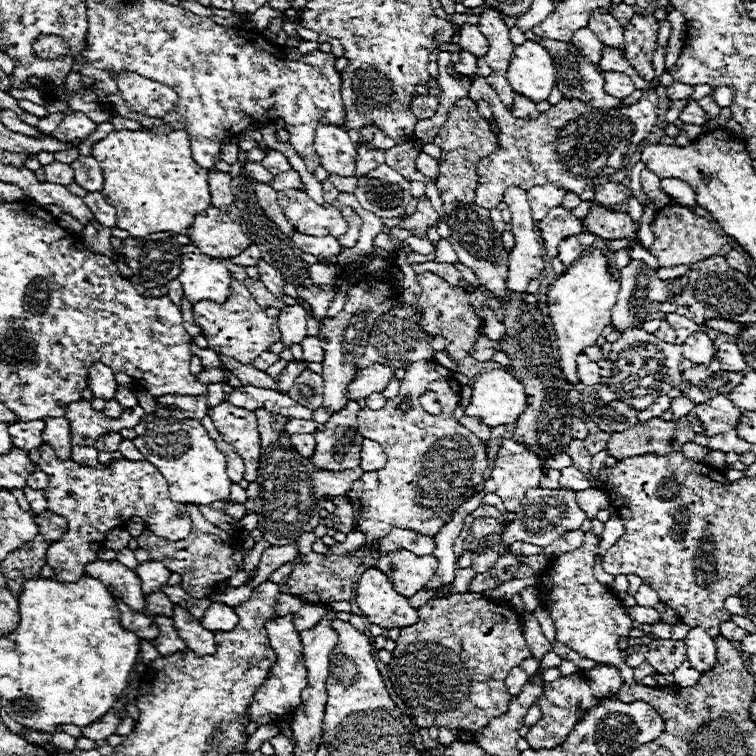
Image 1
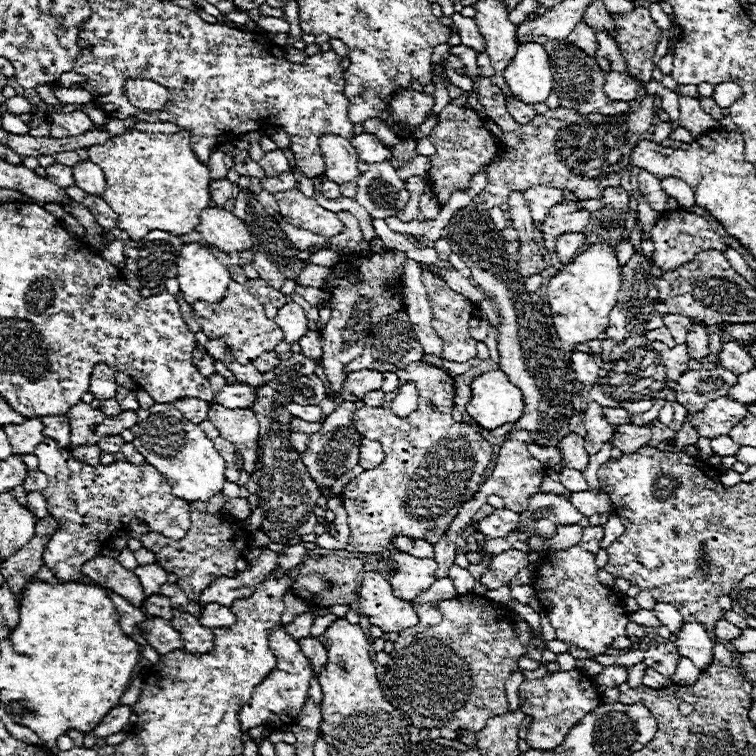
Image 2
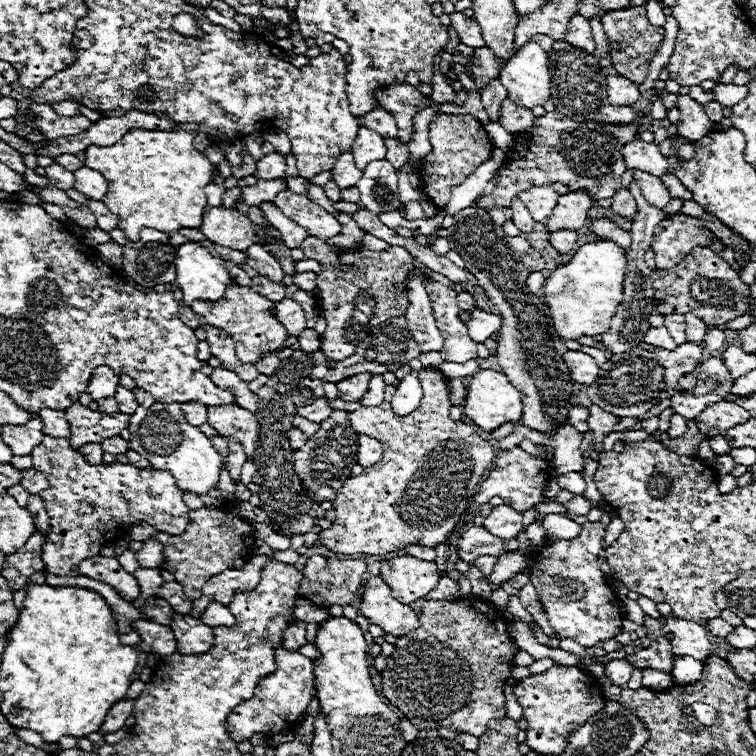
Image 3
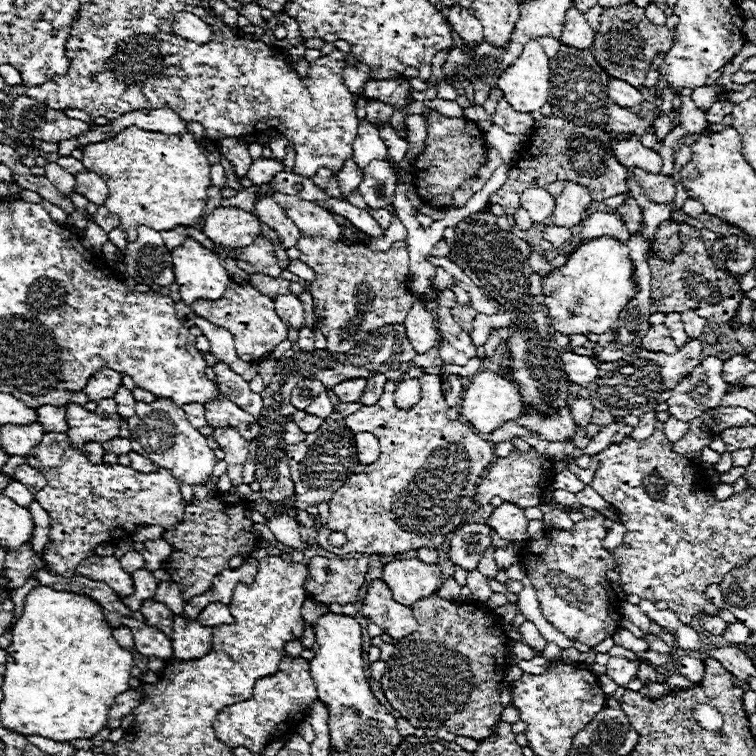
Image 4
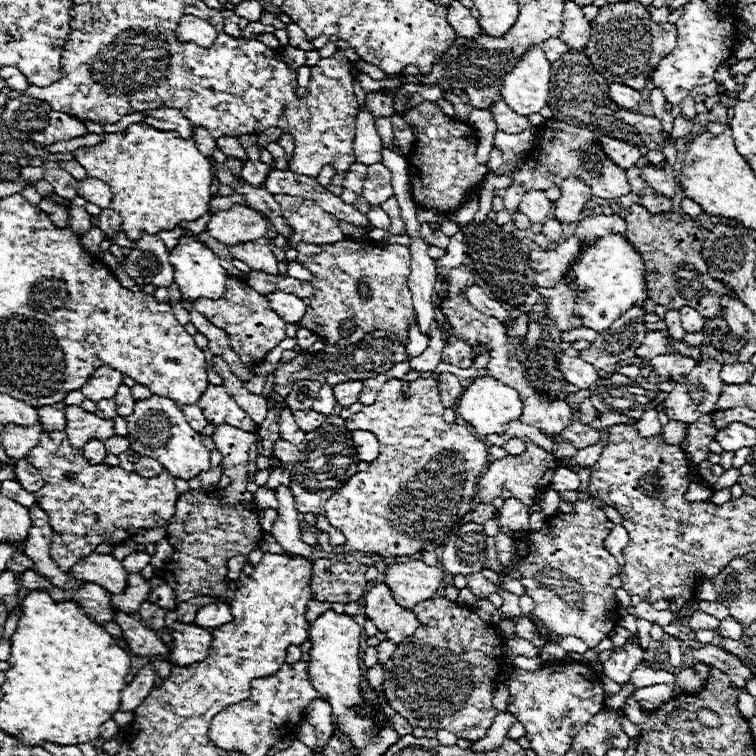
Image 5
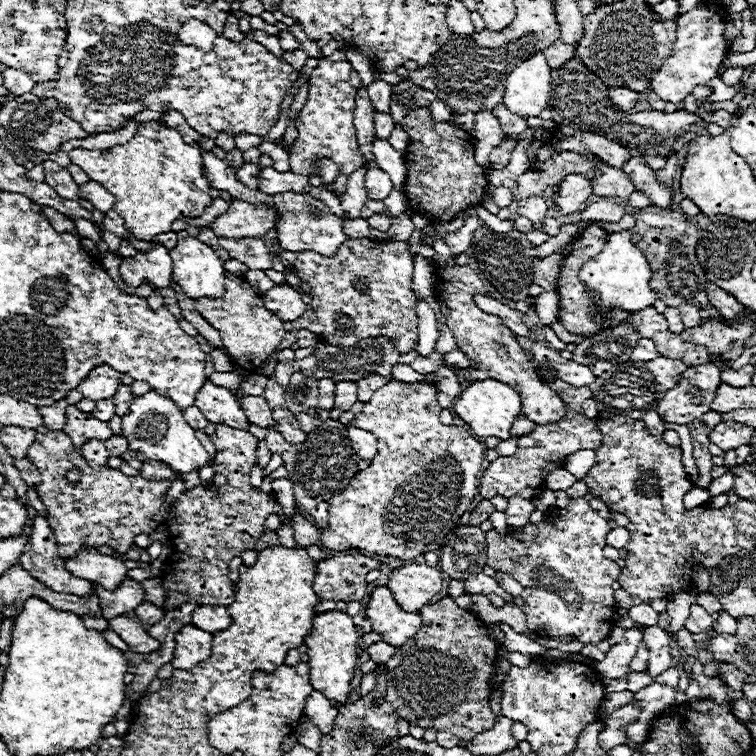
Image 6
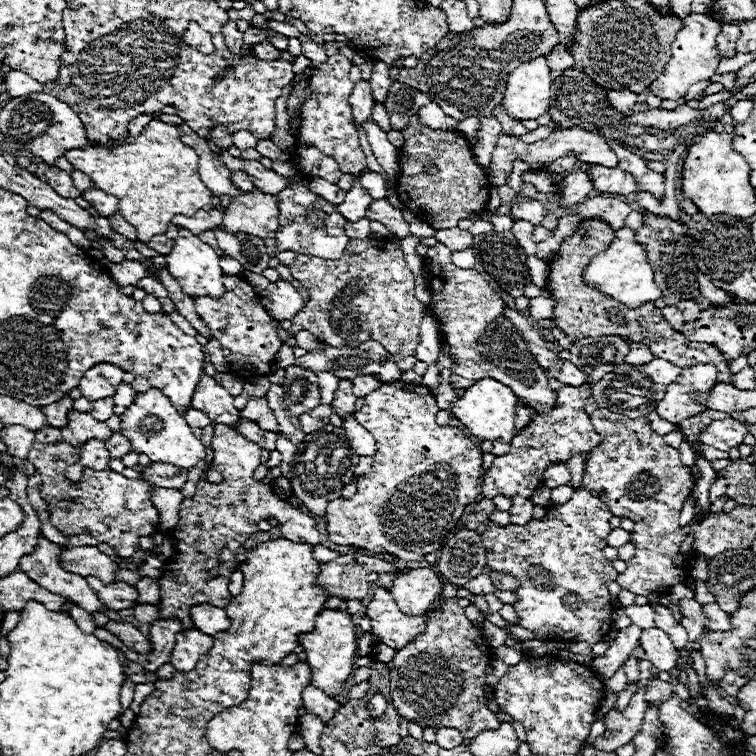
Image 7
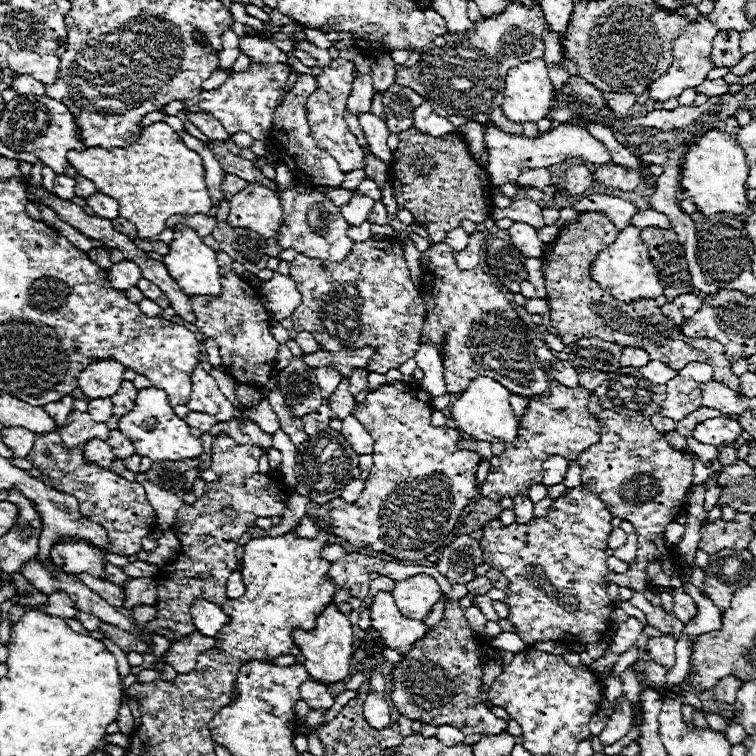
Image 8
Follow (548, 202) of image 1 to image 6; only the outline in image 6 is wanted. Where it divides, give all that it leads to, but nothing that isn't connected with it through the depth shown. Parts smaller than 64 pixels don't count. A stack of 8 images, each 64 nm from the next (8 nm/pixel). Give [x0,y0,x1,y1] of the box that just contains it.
[516,196,548,224]

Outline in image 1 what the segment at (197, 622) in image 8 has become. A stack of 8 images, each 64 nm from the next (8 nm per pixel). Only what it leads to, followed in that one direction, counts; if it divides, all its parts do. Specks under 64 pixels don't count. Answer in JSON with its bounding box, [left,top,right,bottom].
[202,602,238,632]

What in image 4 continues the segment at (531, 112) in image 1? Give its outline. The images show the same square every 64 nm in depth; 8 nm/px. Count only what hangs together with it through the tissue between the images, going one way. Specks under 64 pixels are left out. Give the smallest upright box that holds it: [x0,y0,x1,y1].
[492,100,534,134]

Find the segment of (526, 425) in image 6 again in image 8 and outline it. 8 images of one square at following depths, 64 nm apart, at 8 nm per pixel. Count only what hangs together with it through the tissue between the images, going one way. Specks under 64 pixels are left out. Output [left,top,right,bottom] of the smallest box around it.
[510,396,528,422]

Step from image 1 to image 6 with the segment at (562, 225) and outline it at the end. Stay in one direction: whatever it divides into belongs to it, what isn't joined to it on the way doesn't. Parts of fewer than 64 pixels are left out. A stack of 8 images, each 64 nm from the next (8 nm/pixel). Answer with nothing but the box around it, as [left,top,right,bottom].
[556,174,592,216]

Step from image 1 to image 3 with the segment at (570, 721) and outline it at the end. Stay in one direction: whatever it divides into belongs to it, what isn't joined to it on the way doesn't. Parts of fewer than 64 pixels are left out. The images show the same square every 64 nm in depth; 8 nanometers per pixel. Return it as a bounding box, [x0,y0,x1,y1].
[514,664,604,754]

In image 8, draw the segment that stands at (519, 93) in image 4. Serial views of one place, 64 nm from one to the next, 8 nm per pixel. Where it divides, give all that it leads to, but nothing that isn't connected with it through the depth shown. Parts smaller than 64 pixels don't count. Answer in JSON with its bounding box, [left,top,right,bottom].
[502,58,552,122]

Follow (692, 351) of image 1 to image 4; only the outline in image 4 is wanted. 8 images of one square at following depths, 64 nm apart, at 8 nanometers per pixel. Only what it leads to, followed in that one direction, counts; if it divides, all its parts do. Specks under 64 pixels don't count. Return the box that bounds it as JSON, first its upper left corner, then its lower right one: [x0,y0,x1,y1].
[682,310,706,340]

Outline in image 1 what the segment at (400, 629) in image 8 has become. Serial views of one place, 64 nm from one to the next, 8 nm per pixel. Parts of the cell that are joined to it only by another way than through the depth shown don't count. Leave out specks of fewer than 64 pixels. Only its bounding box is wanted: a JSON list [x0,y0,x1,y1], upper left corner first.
[356,566,418,628]

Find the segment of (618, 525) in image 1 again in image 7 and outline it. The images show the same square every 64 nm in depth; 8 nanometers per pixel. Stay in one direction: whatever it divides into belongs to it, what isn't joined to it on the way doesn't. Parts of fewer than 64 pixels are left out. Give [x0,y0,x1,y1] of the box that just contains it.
[608,528,630,548]

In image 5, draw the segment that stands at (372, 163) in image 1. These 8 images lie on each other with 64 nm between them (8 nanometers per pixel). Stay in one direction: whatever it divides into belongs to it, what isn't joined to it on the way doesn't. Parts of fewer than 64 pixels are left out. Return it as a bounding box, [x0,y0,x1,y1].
[354,108,382,166]

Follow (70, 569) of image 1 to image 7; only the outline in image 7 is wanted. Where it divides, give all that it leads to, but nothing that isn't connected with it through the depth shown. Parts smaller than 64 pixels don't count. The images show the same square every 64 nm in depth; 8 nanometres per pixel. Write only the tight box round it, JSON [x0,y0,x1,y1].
[28,426,160,558]

